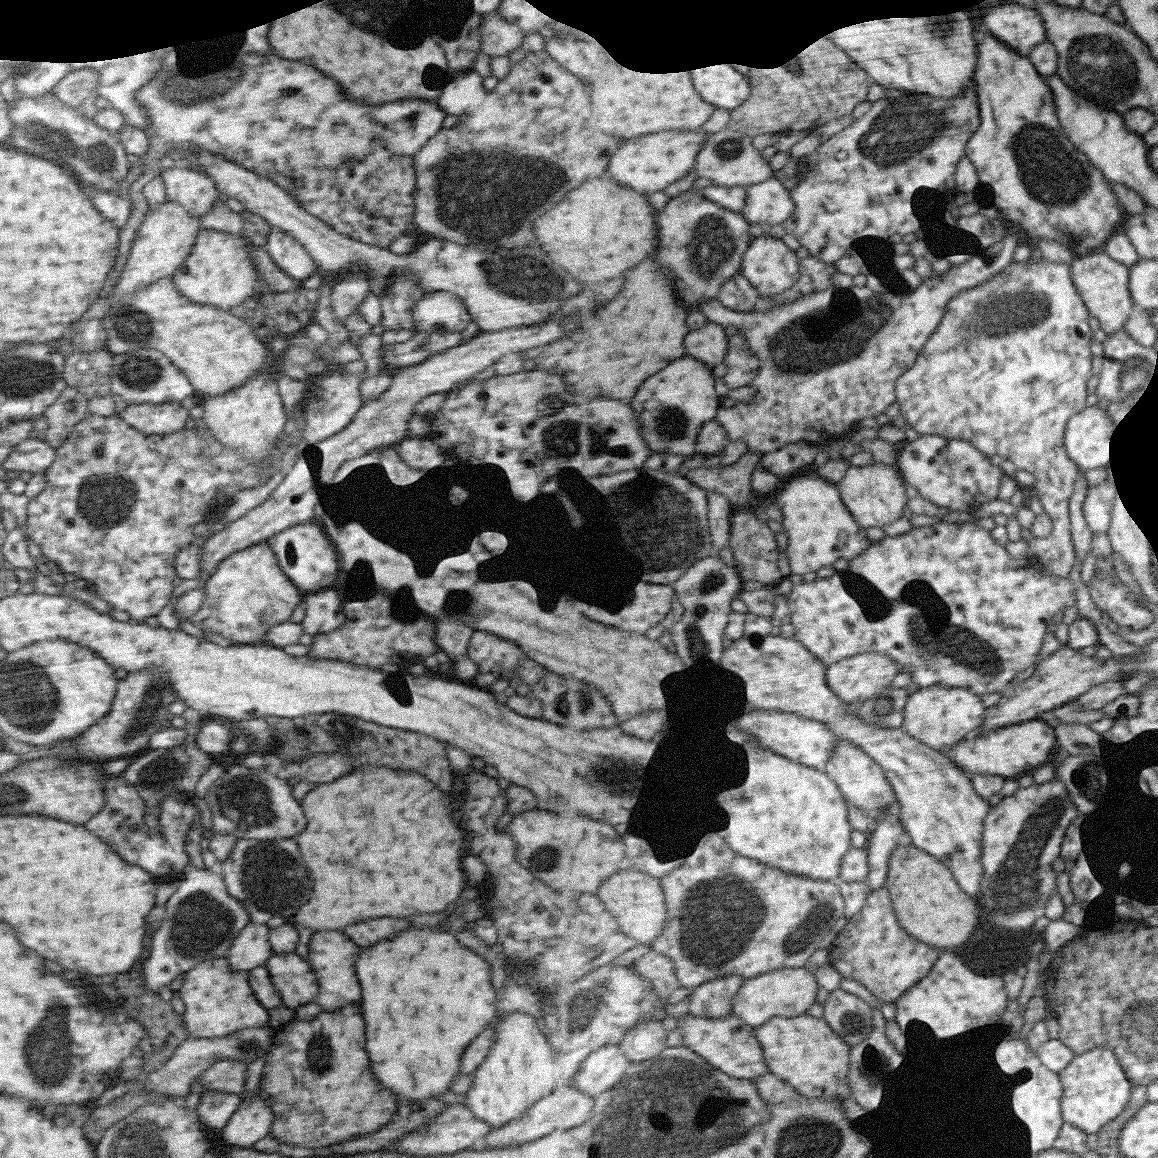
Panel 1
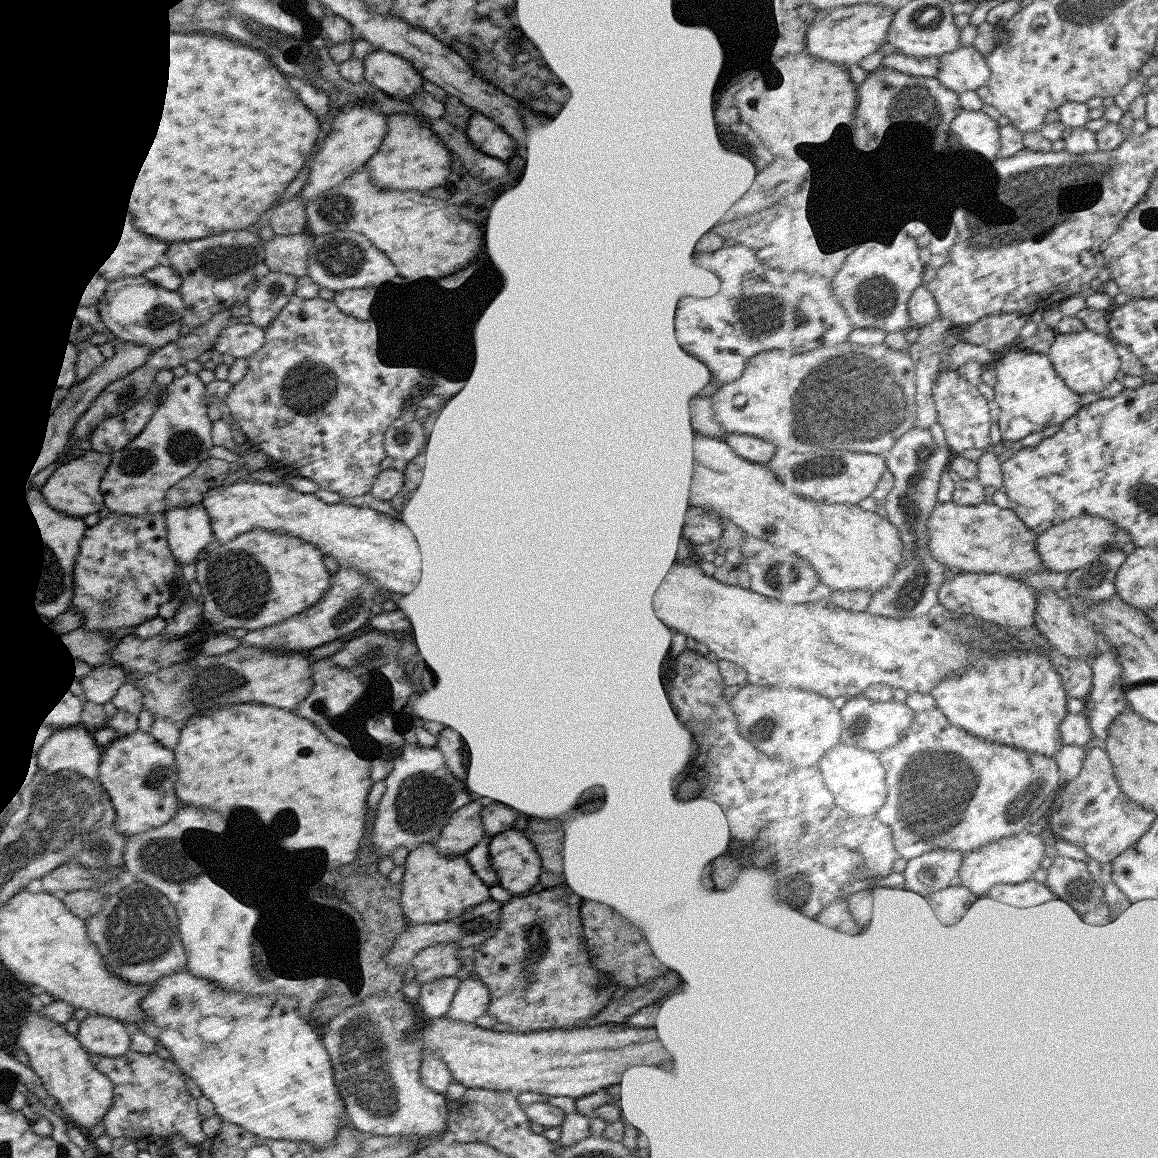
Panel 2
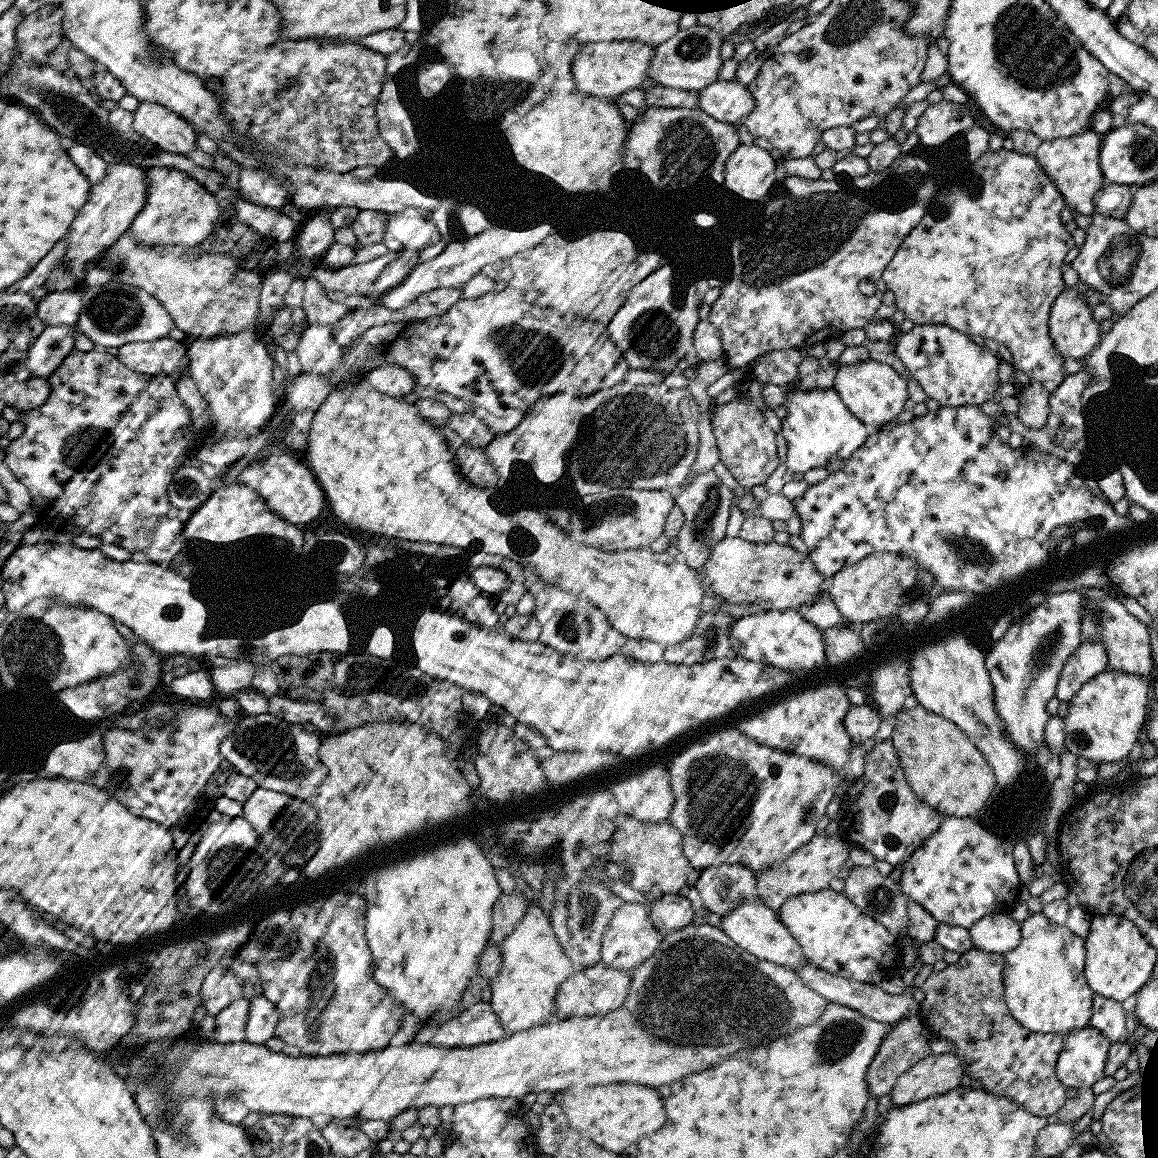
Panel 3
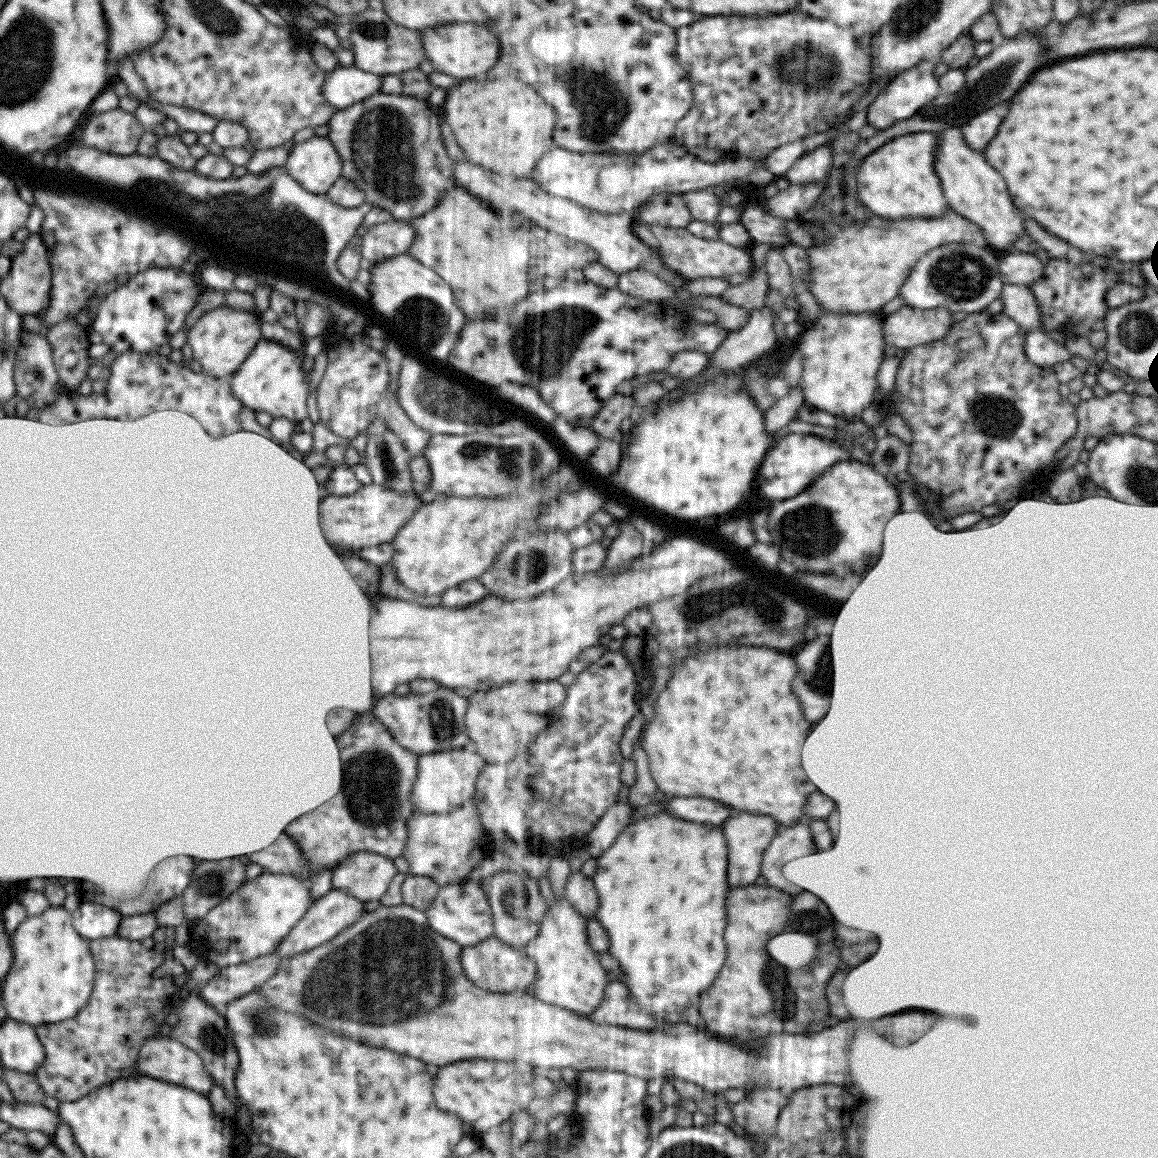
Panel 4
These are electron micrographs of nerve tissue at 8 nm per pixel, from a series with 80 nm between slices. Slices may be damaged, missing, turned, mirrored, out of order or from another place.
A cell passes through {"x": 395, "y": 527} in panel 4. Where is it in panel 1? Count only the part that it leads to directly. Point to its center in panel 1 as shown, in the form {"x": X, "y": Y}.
{"x": 939, "y": 808}

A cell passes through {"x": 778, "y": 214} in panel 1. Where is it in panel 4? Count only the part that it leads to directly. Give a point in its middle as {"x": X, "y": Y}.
{"x": 344, "y": 86}

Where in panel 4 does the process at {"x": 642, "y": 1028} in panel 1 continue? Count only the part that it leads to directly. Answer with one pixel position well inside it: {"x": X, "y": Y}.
{"x": 418, "y": 891}

